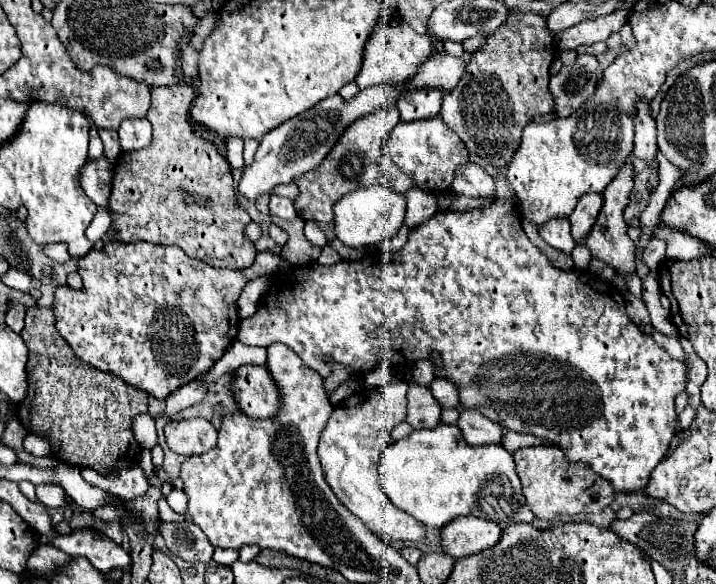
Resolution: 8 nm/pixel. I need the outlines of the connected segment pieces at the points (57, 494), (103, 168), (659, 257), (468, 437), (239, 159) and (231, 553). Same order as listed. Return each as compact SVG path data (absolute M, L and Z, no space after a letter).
M39 484L37 486L37 500L49 510L59 510L61 506L65 506L63 488L57 484Z
M97 158L83 168L83 190L97 206L104 208L109 214L108 204L113 182L113 164L107 158Z
M651 238L649 244L645 246L643 254L643 264L651 270L651 272L657 272L657 268L663 264L665 260L665 242L663 240L657 240L657 238Z
M461 410L457 426L461 428L465 442L471 446L501 444L505 436L505 428L501 426L501 422L493 422L477 410Z
M233 137L226 140L227 160L231 164L233 170L244 168L245 162L243 158L244 142L243 138Z
M215 548L213 560L215 560L217 564L231 566L235 560L239 560L239 552L237 552L237 550L227 550L227 548Z

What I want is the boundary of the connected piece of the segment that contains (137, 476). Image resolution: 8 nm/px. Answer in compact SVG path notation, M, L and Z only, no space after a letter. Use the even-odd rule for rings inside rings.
M141 466L119 470L119 472L109 474L109 476L103 476L91 468L81 468L81 476L85 482L99 486L101 490L111 492L123 500L137 500L137 498L145 496L149 486L151 486L151 482L147 480Z

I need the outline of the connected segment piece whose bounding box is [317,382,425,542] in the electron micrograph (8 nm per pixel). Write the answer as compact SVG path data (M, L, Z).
M407 382L389 384L385 388L369 388L361 394L355 394L335 409L331 420L327 422L319 438L319 460L327 478L327 484L333 488L335 496L359 516L373 532L377 532L385 542L411 540L417 542L425 538L425 526L415 522L411 514L399 510L379 488L379 460L383 450L391 444L391 432L407 416Z

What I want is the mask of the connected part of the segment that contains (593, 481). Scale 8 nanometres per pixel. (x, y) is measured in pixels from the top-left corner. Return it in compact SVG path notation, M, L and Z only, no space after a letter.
M557 446L521 448L513 454L519 478L523 482L523 494L539 518L551 520L557 514L585 514L601 512L615 500L615 488L601 478L585 462L569 462Z

